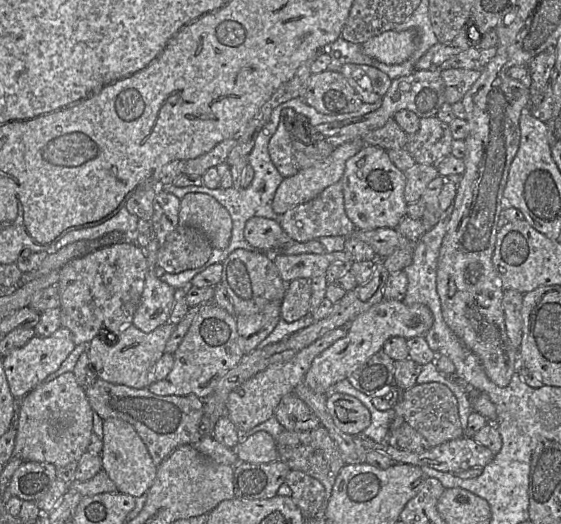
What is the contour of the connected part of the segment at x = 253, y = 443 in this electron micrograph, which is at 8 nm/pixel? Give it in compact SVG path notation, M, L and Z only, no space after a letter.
M259 431L238 443L235 451L239 461L249 463L271 463L277 461L276 439L266 431Z

